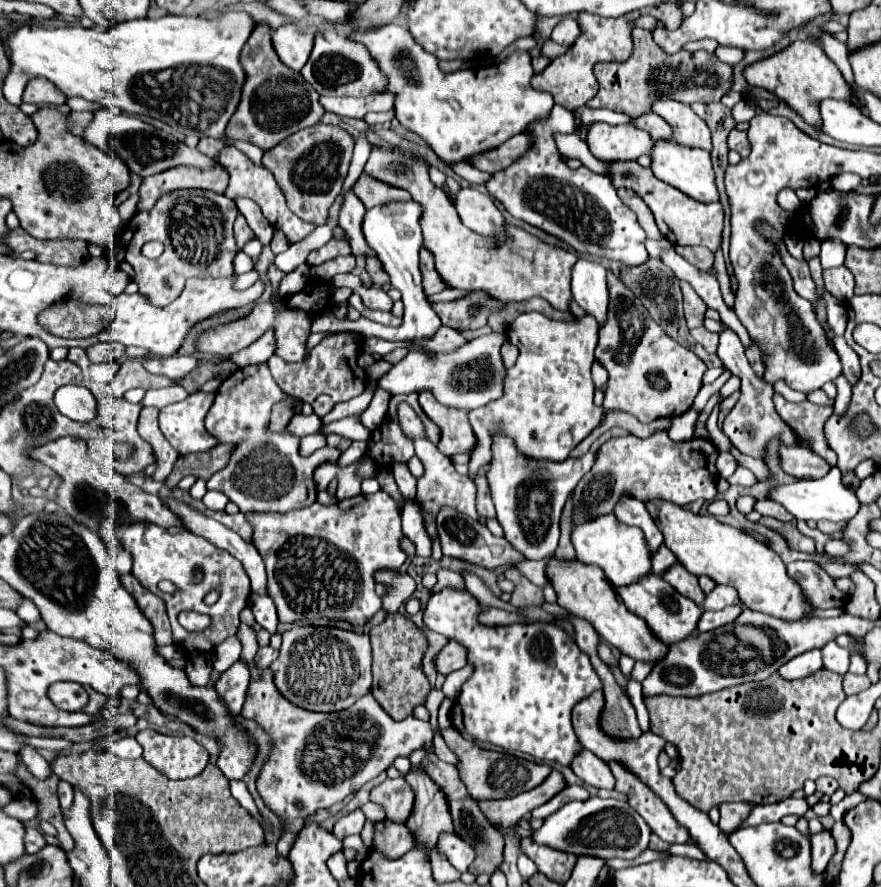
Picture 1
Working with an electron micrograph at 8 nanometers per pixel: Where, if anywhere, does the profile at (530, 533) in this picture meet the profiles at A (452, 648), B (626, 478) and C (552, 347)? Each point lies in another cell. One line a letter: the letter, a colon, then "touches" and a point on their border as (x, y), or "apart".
A: apart
B: touches (585, 473)
C: touches (520, 452)

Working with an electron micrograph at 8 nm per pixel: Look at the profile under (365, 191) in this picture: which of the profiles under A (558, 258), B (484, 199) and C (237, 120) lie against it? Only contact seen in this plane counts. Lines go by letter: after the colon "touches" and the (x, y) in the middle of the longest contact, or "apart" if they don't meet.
A: touches (389, 183)
B: apart
C: apart

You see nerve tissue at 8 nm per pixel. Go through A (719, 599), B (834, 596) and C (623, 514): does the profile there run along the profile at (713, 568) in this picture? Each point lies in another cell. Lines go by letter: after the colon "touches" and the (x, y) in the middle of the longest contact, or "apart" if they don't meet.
A: touches (731, 586)
B: touches (799, 587)
C: touches (655, 522)

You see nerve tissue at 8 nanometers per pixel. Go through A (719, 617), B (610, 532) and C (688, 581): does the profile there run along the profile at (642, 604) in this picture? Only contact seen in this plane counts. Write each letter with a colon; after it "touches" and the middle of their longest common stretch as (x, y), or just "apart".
A: touches (698, 620)
B: touches (635, 581)
C: touches (679, 592)

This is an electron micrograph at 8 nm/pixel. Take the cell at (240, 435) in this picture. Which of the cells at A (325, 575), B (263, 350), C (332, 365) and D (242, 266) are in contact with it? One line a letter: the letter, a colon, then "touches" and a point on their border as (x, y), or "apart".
A: touches (280, 513)
B: touches (251, 364)
C: touches (275, 381)
D: apart

